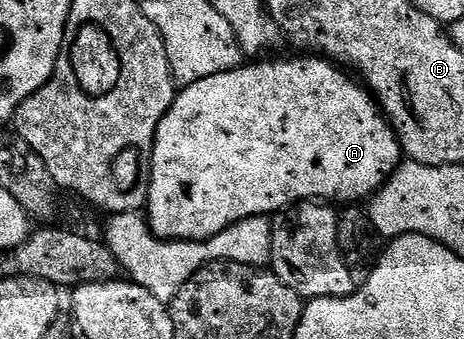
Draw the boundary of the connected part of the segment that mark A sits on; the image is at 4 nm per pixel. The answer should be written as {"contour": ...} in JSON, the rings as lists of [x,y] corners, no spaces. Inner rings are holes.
{"contour":[[[306,54],[301,58],[303,60],[286,60],[283,64],[246,62],[233,68],[231,72],[216,74],[195,84],[187,84],[175,95],[168,114],[164,114],[156,130],[150,159],[150,185],[144,209],[148,227],[159,240],[210,240],[236,222],[253,216],[269,217],[283,211],[287,205],[293,206],[299,202],[365,201],[373,196],[389,180],[399,164],[403,163],[404,153],[398,145],[398,136],[390,121],[383,116],[378,101],[369,91],[349,71],[317,54]]]}

